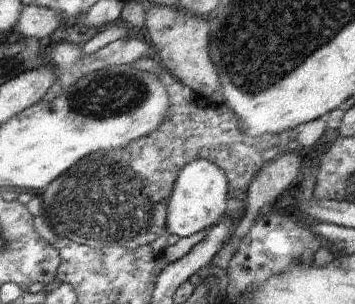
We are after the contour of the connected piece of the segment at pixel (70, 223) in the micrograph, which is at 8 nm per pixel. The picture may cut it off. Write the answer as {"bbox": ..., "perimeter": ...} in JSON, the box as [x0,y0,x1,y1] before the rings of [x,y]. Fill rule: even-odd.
{"bbox":[41,57,301,249],"perimeter":[[[142,57],[140,61],[132,64],[142,71],[156,73],[170,97],[170,111],[166,119],[150,135],[136,139],[125,147],[111,151],[96,151],[88,158],[79,160],[68,172],[58,177],[47,187],[41,199],[43,201],[43,219],[49,228],[60,239],[69,238],[71,241],[85,244],[86,246],[103,249],[107,246],[126,247],[127,249],[139,246],[152,245],[158,237],[168,234],[167,216],[169,215],[169,202],[173,197],[173,190],[181,172],[195,160],[209,160],[217,164],[226,176],[229,177],[231,195],[236,200],[245,200],[252,181],[264,169],[266,162],[262,159],[264,151],[279,148],[281,153],[284,148],[298,138],[301,133],[299,128],[286,131],[282,134],[262,135],[259,137],[248,136],[241,131],[240,120],[232,108],[225,103],[213,104],[194,89],[181,83],[169,70],[162,66],[162,62],[150,57]]]}

